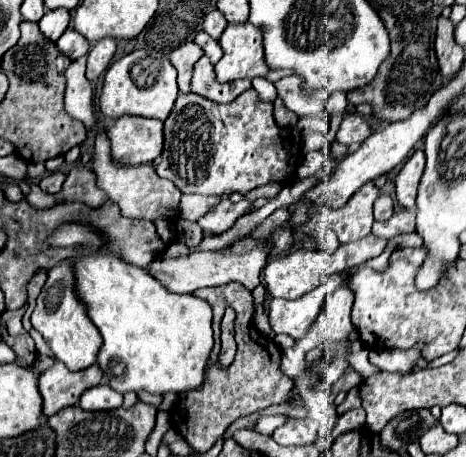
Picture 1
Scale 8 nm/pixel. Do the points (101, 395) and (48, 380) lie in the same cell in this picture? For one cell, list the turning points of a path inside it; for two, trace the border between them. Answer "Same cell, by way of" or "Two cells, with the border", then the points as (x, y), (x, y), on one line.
Two cells, with the border (77, 405), (80, 396), (82, 396), (82, 394), (86, 390), (89, 390), (90, 388), (95, 388), (96, 386), (99, 386), (101, 383), (103, 383)

